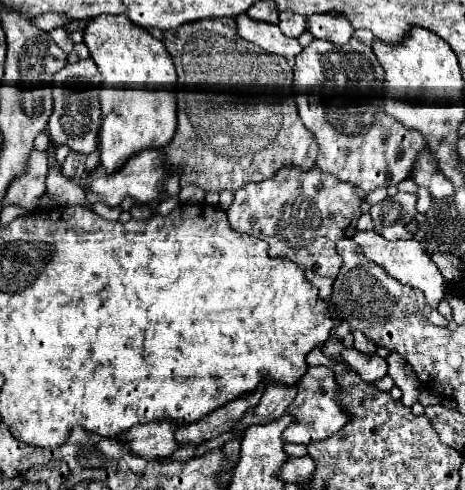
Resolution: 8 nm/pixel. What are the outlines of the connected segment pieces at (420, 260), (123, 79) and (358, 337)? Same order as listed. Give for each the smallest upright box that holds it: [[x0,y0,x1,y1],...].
[[353,231,447,309],[85,15,177,87],[353,331,375,355]]

